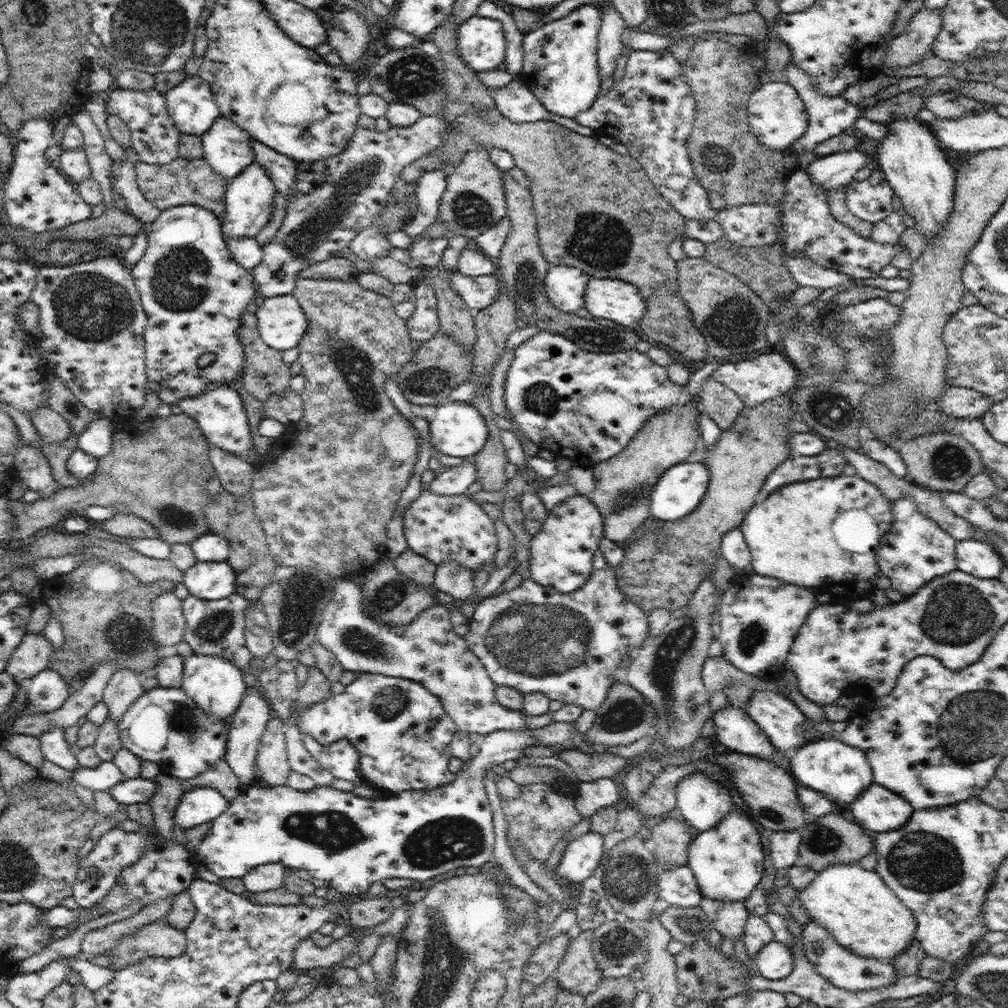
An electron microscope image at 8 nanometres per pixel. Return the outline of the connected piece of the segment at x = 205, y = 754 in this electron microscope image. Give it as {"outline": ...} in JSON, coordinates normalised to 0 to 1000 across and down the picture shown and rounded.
{"outline":[[[154,682],[143,686],[127,701],[116,720],[122,742],[137,752],[154,756],[161,768],[187,774],[210,763],[223,753],[227,716],[199,704],[181,682]]]}

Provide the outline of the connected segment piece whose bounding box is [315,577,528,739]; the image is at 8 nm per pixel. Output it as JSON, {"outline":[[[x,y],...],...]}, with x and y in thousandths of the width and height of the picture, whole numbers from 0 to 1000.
{"outline":[[[346,572],[335,574],[314,623],[313,635],[333,650],[340,665],[417,677],[437,693],[453,725],[472,729],[473,733],[496,724],[524,724],[523,712],[518,705],[505,704],[494,697],[491,691],[493,680],[484,671],[478,656],[464,643],[462,634],[448,623],[445,602],[433,597],[407,619],[385,621],[362,604],[360,595],[357,580]]]}

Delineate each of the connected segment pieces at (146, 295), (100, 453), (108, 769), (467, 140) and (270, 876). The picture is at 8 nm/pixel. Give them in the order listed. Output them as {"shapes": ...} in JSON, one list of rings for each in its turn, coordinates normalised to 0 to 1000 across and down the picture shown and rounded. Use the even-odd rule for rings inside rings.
{"shapes":[[[[179,203],[169,205],[159,211],[159,214],[149,222],[146,228],[146,248],[143,254],[134,261],[130,267],[130,274],[133,277],[133,282],[137,288],[137,293],[140,297],[140,304],[146,312],[146,321],[144,322],[144,361],[146,370],[146,387],[157,391],[160,399],[165,401],[176,400],[181,395],[188,394],[194,395],[198,393],[206,385],[206,381],[210,383],[231,383],[235,375],[241,373],[243,365],[242,344],[238,341],[238,334],[236,334],[236,325],[238,325],[238,317],[240,312],[244,309],[246,302],[253,298],[254,288],[251,282],[250,269],[241,266],[236,260],[232,259],[229,251],[226,249],[223,234],[221,233],[220,220],[218,216],[210,210],[202,206],[202,204]],[[202,350],[212,350],[213,357],[206,364],[198,364],[195,361],[196,355]]],[[[97,408],[91,409],[91,416],[87,423],[77,434],[76,444],[85,447],[93,453],[101,454],[111,445],[112,428],[111,422],[117,420],[103,413]]],[[[100,755],[100,758],[96,762],[77,761],[72,765],[71,776],[83,782],[91,783],[91,785],[107,786],[117,776],[125,774],[125,771],[119,767],[119,764],[112,756],[107,755]]],[[[448,14],[437,24],[429,35],[429,42],[436,48],[436,57],[439,60],[444,95],[437,116],[444,120],[444,139],[433,147],[428,153],[434,157],[435,169],[448,171],[456,163],[469,144],[478,143],[482,149],[490,146],[508,153],[511,165],[519,169],[526,178],[526,192],[533,216],[535,246],[540,257],[550,264],[567,264],[577,268],[589,276],[613,277],[631,284],[640,301],[639,314],[635,316],[634,329],[649,337],[665,343],[671,349],[688,358],[696,358],[703,353],[700,338],[687,318],[687,311],[680,299],[674,294],[673,270],[671,258],[665,254],[663,244],[669,237],[683,236],[680,234],[680,216],[663,200],[648,184],[635,162],[625,154],[615,154],[607,147],[595,141],[592,134],[579,135],[548,119],[534,122],[512,123],[502,117],[490,101],[488,91],[476,81],[474,71],[468,69],[454,52],[454,26],[458,23],[449,22]],[[633,210],[643,210],[649,214],[649,227],[632,226]]],[[[270,855],[265,858],[254,859],[250,864],[244,866],[239,872],[246,885],[264,885],[282,879],[282,870],[288,864],[278,857]]]]}

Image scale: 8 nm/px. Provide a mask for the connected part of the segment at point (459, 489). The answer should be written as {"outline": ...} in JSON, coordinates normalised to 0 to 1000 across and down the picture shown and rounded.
{"outline":[[[460,456],[456,461],[438,464],[431,476],[423,482],[437,491],[460,490],[466,480],[472,477],[474,465],[470,456]]]}

